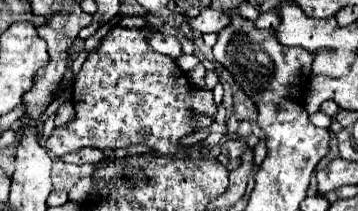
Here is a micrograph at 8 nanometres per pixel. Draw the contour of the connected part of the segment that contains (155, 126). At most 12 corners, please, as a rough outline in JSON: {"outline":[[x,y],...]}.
{"outline":[[114,24],[46,150],[180,154],[210,90]]}

